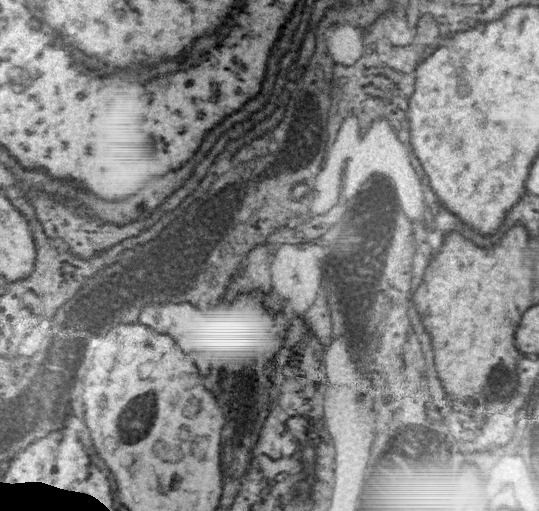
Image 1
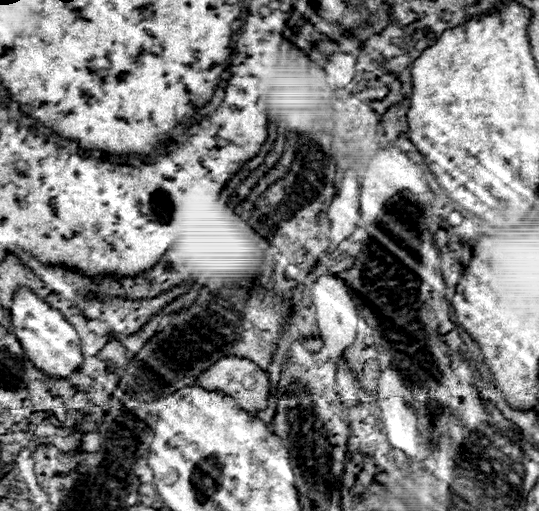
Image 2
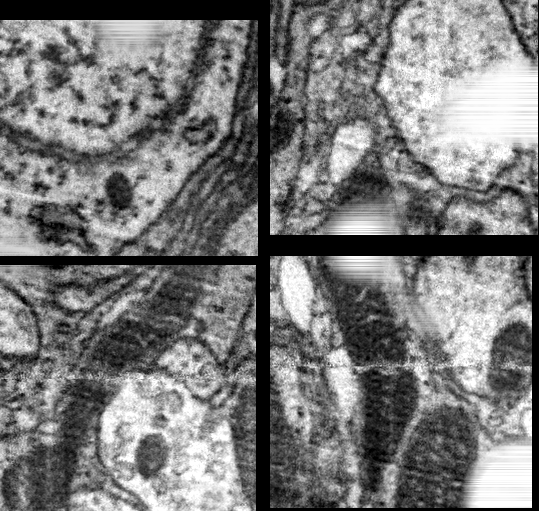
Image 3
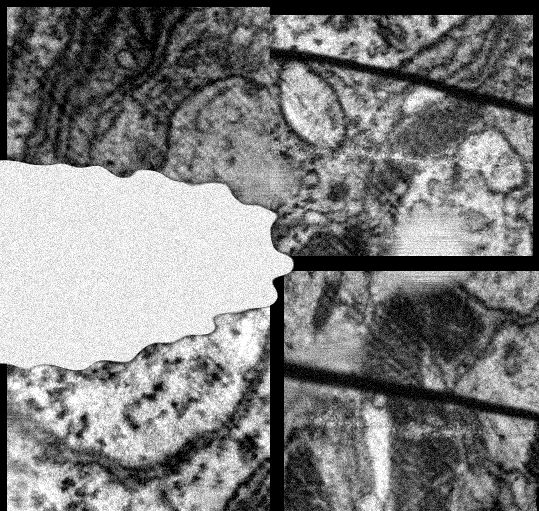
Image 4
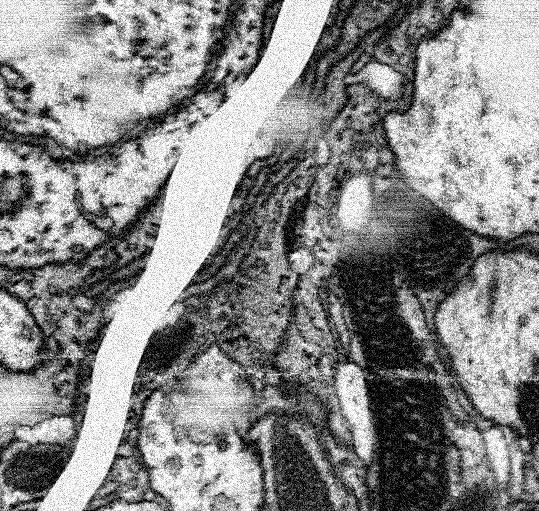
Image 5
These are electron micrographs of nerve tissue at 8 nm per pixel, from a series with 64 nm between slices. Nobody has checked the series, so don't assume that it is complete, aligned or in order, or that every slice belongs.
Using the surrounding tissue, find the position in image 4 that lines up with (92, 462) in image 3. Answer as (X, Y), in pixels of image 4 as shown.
(386, 239)

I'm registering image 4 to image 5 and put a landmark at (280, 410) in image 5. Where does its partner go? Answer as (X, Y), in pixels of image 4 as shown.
(304, 459)

